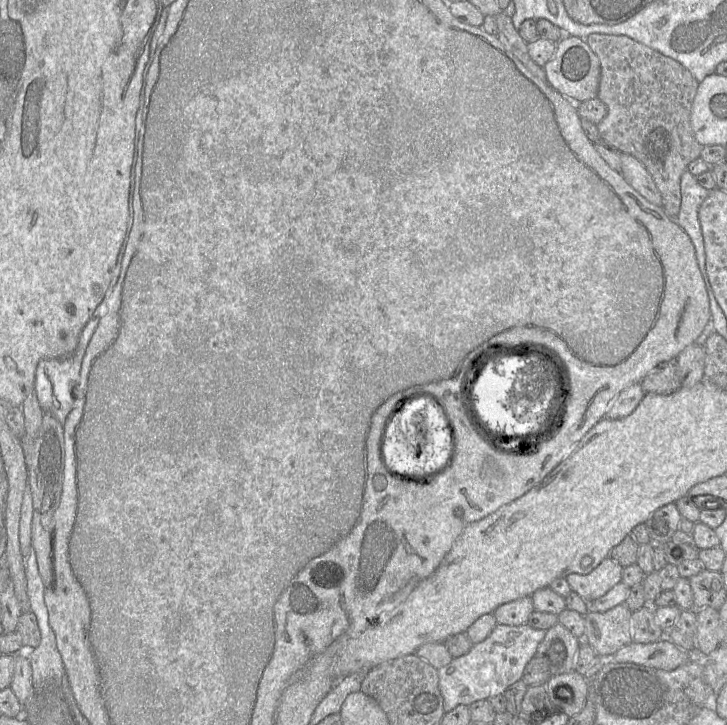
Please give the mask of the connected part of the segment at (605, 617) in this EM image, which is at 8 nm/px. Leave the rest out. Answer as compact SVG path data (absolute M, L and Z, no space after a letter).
M625 602L606 612L584 615L584 640L604 660L632 640L632 613Z

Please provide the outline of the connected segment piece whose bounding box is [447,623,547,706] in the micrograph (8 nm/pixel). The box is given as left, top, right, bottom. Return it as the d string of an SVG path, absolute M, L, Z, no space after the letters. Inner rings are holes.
M497 623L485 640L473 644L466 654L454 657L447 665L450 665L457 706L462 704L469 706L473 701L483 699L482 697L488 699L499 695L513 681L520 680L527 663L535 655L538 645L544 639L546 631L532 628L528 623L516 626Z

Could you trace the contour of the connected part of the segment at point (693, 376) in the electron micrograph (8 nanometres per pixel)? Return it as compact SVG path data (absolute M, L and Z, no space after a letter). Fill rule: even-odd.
M694 343L686 347L676 358L681 377L681 388L692 388L704 381L705 350L703 345Z

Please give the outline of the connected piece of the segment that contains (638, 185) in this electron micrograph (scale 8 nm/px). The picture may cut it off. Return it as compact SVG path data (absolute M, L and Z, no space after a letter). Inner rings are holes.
M621 153L621 174L644 198L654 205L662 206L662 196L645 166L634 156Z

